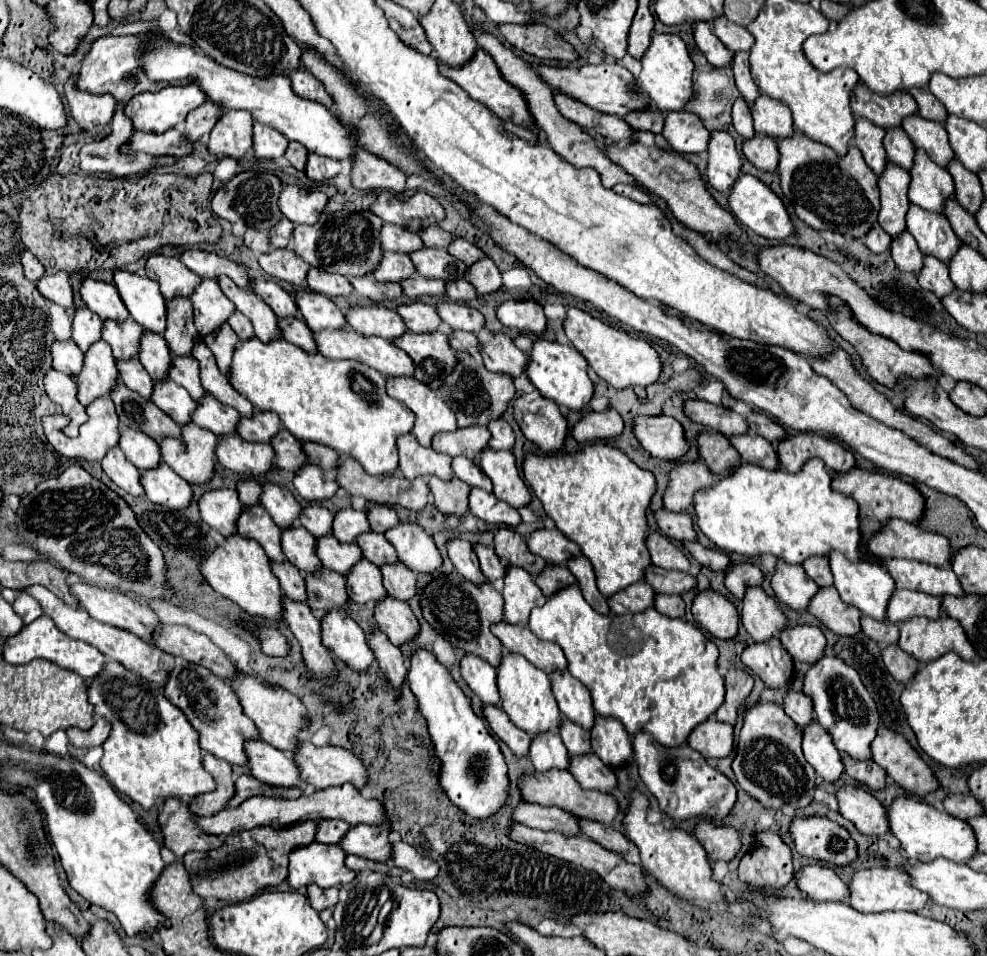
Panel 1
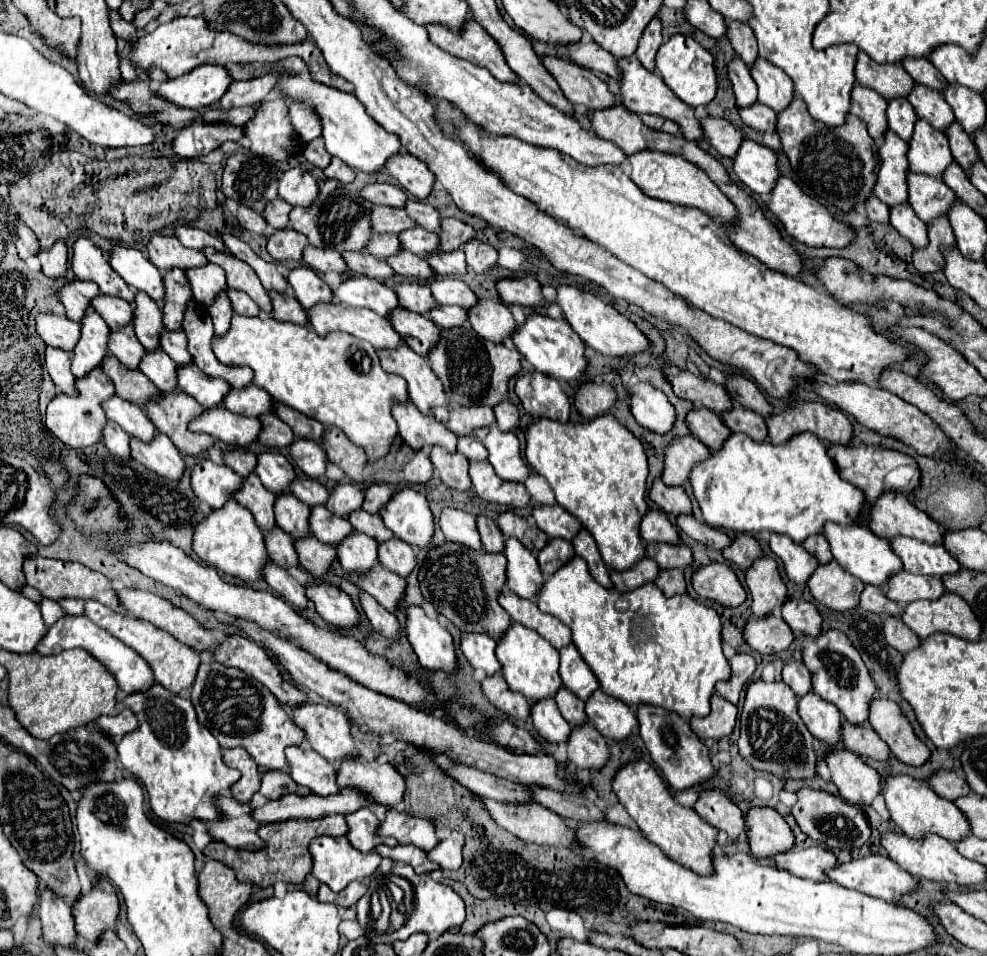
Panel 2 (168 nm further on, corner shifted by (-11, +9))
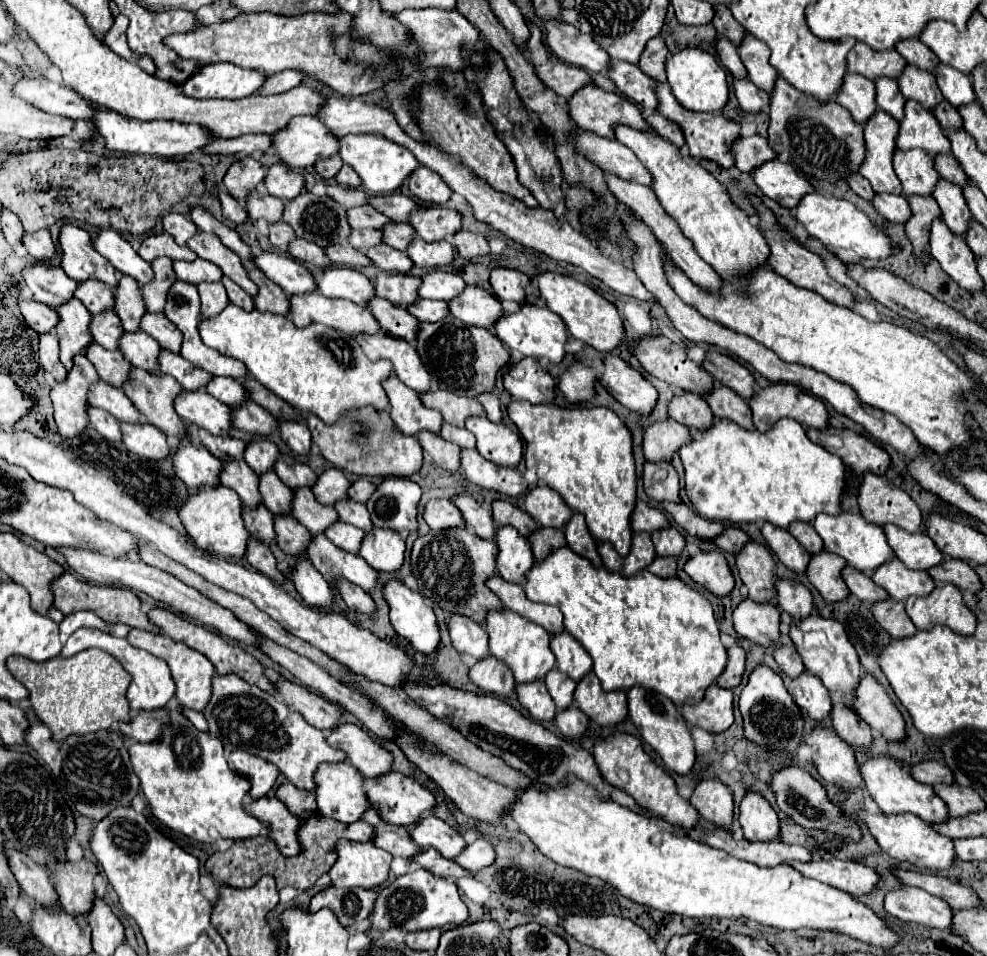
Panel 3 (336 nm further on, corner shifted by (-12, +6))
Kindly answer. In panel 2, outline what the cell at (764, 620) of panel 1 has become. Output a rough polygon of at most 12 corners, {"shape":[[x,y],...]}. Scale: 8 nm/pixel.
{"shape":[[758,559],[746,571],[752,615],[772,615],[788,599],[776,561]]}

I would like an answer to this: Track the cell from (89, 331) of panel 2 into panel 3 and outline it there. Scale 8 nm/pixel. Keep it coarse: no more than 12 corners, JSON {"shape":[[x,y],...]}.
{"shape":[[77,298],[57,308],[59,360],[69,370],[73,354],[91,342],[91,314]]}

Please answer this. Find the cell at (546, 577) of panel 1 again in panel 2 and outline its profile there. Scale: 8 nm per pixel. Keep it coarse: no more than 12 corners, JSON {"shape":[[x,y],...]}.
{"shape":[[550,539],[538,555],[540,571],[550,577],[574,555],[572,543]]}

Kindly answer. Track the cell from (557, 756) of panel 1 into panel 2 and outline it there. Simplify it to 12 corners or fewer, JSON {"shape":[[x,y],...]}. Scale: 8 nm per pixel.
{"shape":[[556,703],[532,707],[534,729],[546,743],[566,743],[572,725]]}

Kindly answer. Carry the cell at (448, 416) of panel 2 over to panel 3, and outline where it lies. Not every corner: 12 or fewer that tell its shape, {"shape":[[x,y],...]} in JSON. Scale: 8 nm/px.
{"shape":[[447,390],[419,394],[443,420],[463,426],[465,418],[485,414],[479,400]]}

